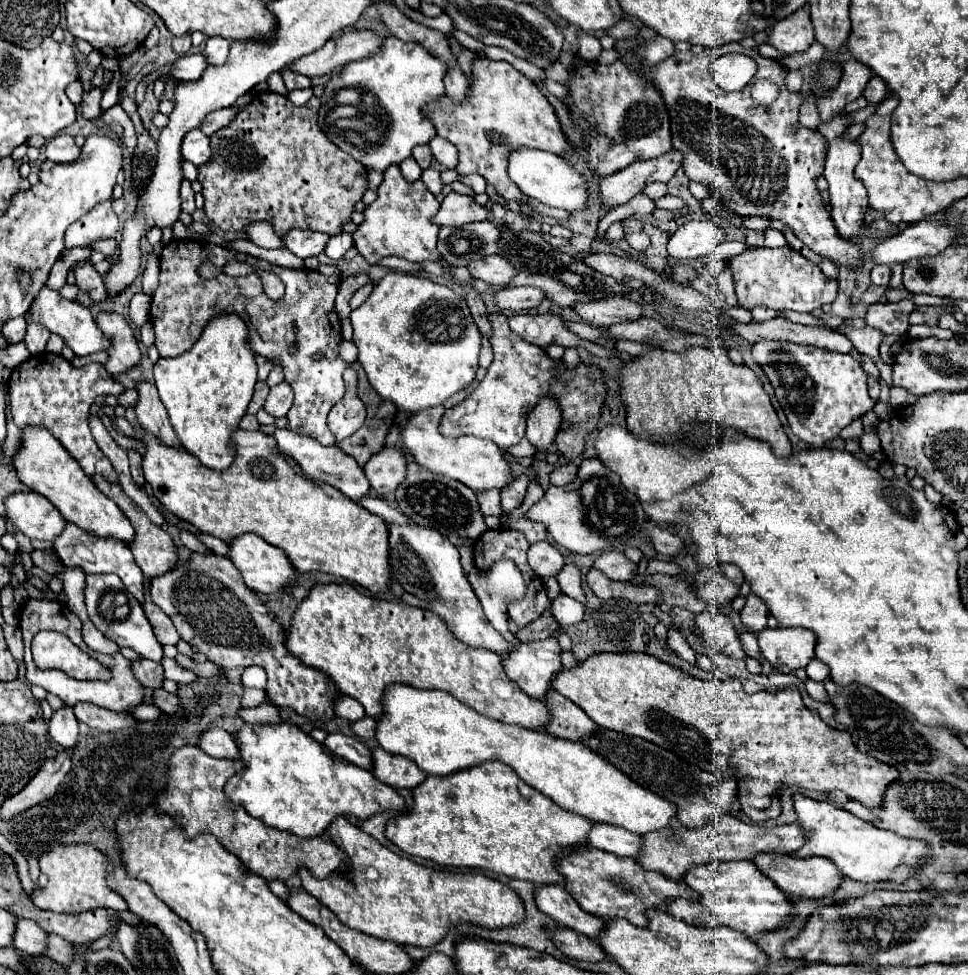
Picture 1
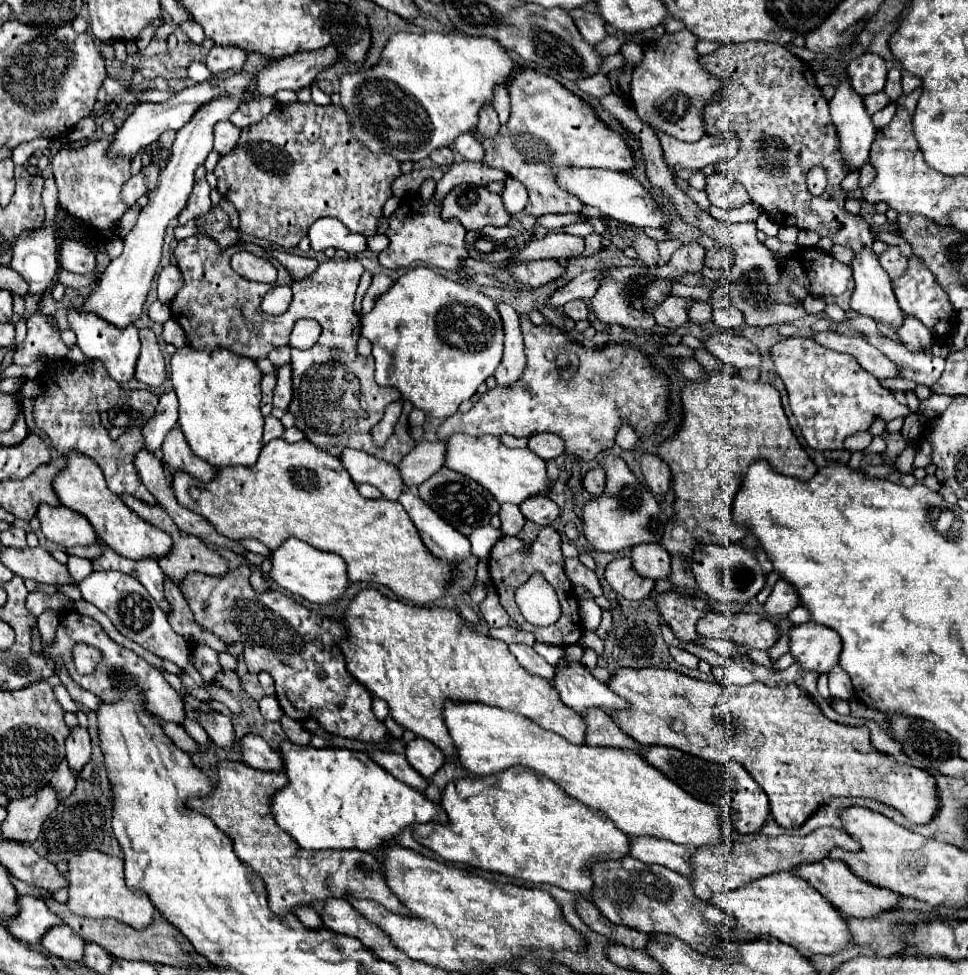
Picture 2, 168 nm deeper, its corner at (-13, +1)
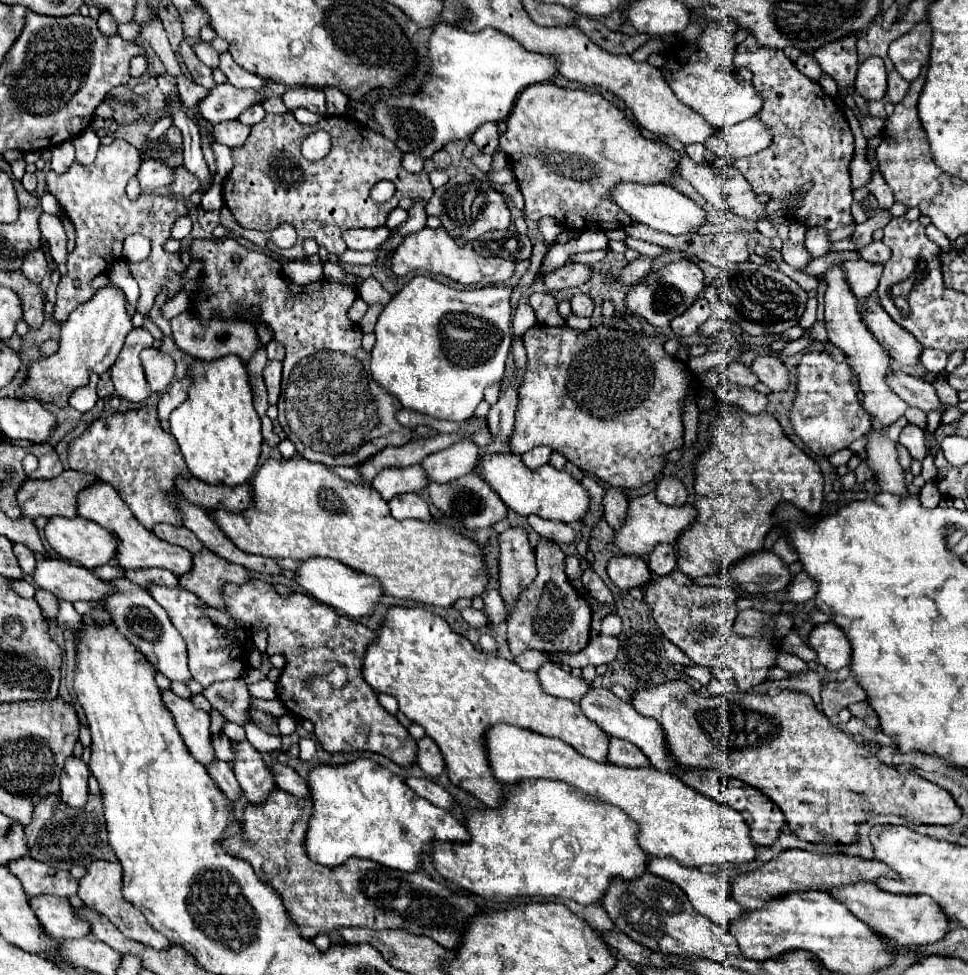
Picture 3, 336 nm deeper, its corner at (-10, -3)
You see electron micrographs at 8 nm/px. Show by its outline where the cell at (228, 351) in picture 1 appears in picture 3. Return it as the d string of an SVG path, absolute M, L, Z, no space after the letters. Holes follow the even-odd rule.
M238 356L212 362L194 358L186 376L192 380L188 398L170 414L170 426L190 474L208 484L246 484L256 472L262 448L260 416L254 410L246 364Z

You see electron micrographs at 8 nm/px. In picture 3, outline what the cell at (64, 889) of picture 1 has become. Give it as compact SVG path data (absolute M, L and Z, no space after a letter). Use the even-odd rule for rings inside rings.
M94 860L90 862L90 866L86 868L86 874L78 880L78 896L84 902L84 906L108 916L108 920L130 940L136 940L140 944L146 944L150 948L156 950L164 950L170 946L170 940L160 936L146 920L144 914L128 904L128 900L124 900L122 896L122 866L118 862L106 862L106 860Z

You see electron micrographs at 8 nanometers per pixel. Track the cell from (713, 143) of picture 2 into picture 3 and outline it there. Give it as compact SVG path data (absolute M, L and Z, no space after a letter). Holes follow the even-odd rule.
M750 118L718 132L716 136L710 136L704 142L704 146L712 152L714 158L742 158L764 150L770 144L770 140L772 134L764 128L764 124L760 124L758 118Z

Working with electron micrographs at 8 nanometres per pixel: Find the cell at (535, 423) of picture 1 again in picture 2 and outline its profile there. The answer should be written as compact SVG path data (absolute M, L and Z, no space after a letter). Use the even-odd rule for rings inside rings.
M535 434L529 438L529 446L531 452L535 452L537 456L541 456L543 460L553 460L559 454L563 454L563 440L557 434Z

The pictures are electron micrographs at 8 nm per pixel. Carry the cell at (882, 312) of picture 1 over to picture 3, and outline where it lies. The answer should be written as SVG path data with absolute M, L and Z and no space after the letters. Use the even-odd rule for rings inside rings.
M924 348L922 356L920 356L920 364L932 374L942 374L944 366L946 366L946 360L948 360L948 356L944 352L930 350L930 348Z

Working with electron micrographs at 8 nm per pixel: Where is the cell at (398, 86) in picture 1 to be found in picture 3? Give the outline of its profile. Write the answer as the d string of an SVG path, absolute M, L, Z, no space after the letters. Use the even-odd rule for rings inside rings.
M438 24L428 42L428 62L432 70L412 96L412 108L392 108L386 98L380 98L372 106L372 120L378 124L380 134L404 154L412 152L422 158L430 158L452 140L470 138L484 122L504 120L518 92L556 74L554 60L528 52L510 36L490 28L472 34Z

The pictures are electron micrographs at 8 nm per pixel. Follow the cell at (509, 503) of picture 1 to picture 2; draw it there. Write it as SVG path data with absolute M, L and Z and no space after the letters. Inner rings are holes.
M549 496L529 498L519 508L521 508L521 512L523 512L523 516L527 520L531 520L531 522L535 522L539 526L547 526L547 524L555 522L557 516L559 516L559 508Z

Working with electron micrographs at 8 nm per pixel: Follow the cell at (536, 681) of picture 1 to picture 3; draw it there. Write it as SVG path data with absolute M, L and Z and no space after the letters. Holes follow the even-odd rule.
M590 686L588 692L580 698L578 706L580 706L582 714L588 720L592 720L596 726L600 726L606 734L618 736L618 738L624 738L624 740L630 740L632 744L636 744L648 756L648 760L652 762L652 766L658 766L660 770L666 770L666 772L674 772L678 768L678 764L674 762L674 758L668 756L668 752L664 750L664 732L662 732L660 724L654 718L638 714L632 708L632 704L616 698L610 690L602 688L602 686Z

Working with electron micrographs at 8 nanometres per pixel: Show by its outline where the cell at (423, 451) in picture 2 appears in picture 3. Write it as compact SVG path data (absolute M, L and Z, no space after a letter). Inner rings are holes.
M460 442L426 456L426 460L422 460L420 466L424 468L424 474L430 482L434 480L438 484L444 484L448 480L456 480L460 476L470 474L476 466L478 454L480 448L474 442Z

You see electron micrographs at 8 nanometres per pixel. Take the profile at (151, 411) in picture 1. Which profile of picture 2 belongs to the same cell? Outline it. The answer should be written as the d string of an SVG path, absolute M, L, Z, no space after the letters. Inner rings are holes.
M177 426L167 434L163 442L163 462L167 464L171 474L187 472L189 476L201 482L211 482L217 474L217 470L211 468L211 464L199 460L199 456L195 456L191 448L187 448L187 442L183 440L183 432Z

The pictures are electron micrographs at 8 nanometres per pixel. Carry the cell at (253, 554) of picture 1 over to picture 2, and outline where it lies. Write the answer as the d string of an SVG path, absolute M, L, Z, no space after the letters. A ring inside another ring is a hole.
M289 538L281 548L273 550L271 562L273 562L273 570L267 576L275 582L275 586L279 586L281 590L289 590L291 594L303 596L309 602L317 602L317 604L339 602L345 590L349 588L349 576L345 572L347 566L343 558L339 558L333 552L315 550L313 546L297 538Z

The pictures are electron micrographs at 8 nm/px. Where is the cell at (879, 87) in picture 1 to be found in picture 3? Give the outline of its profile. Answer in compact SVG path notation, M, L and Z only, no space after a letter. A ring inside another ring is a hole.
M896 70L890 72L890 74L888 74L888 92L886 92L886 98L888 98L892 104L898 104L898 102L904 98L908 86L910 86L910 84L908 84Z

